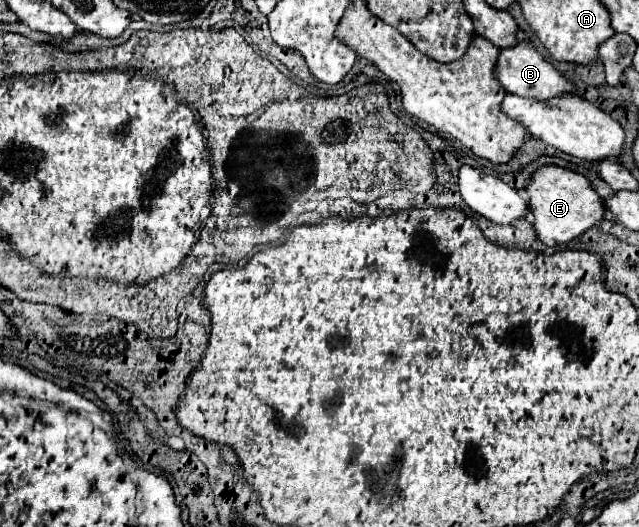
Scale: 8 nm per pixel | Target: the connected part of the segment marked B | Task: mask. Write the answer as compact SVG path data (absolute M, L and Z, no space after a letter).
M519 41L511 49L501 49L499 61L495 67L495 77L505 87L507 93L513 93L519 97L529 97L529 99L539 99L539 101L547 101L547 99L553 99L559 95L569 95L569 93L577 91L575 83L571 83L561 71L557 71L529 41Z

